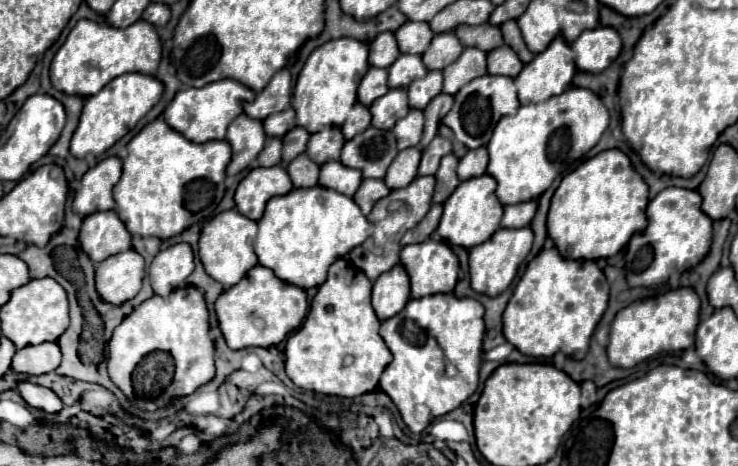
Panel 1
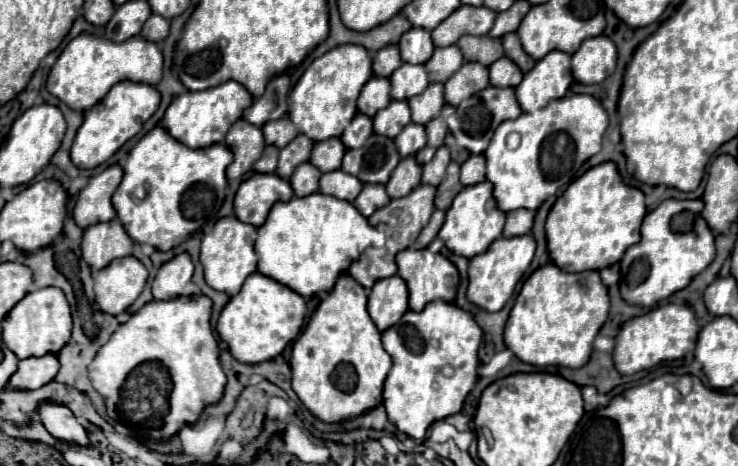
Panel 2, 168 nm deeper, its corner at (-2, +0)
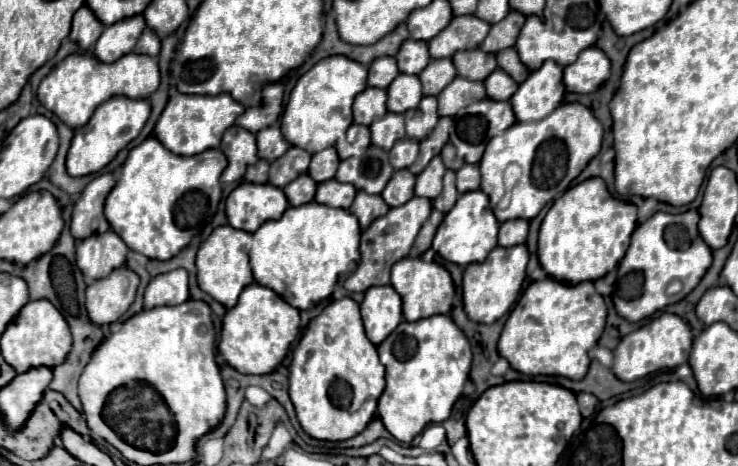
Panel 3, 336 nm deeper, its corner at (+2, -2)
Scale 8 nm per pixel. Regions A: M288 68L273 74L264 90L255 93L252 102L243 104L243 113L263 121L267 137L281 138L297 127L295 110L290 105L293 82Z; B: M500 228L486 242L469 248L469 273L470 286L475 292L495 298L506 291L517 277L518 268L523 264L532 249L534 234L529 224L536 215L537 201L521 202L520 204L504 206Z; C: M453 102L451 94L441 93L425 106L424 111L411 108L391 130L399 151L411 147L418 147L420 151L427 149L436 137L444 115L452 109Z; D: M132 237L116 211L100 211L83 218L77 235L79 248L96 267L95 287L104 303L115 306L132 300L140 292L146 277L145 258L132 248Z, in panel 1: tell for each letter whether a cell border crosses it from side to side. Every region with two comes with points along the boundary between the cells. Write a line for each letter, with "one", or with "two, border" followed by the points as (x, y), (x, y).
A: two, border (290, 107), (271, 113), (263, 121)
B: two, border (500, 227), (514, 228), (528, 227)
C: two, border (423, 111), (424, 122), (418, 146)
D: two, border (131, 248), (106, 257), (96, 266)

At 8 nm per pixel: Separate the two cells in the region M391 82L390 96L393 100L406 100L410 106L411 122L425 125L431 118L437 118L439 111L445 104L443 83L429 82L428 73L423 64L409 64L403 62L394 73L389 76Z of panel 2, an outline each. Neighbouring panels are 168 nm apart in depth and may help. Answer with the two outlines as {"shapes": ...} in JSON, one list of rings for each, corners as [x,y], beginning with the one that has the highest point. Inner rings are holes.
{"shapes":[[[[403,62],[394,73],[389,76],[391,82],[390,96],[393,100],[408,100],[417,94],[422,94],[427,86],[428,73],[423,64],[409,64]]],[[[443,83],[429,84],[422,94],[407,100],[411,111],[411,122],[425,125],[431,118],[437,118],[445,104]]]]}

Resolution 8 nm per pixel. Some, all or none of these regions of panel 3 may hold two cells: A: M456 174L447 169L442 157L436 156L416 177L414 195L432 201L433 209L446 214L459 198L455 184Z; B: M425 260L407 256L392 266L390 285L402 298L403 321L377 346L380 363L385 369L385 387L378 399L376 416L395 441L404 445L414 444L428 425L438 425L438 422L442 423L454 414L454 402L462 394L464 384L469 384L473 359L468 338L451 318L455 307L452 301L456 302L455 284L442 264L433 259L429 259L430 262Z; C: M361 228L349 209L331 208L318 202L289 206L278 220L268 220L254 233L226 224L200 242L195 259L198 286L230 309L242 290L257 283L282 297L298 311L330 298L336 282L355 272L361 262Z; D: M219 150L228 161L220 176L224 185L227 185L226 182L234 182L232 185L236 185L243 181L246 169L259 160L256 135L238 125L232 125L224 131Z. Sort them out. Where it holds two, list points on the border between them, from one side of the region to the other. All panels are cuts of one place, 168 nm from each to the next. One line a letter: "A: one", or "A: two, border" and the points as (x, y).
A: two, border (446, 168), (442, 176), (442, 189), (433, 201)
B: two, border (450, 315), (435, 314), (413, 321), (403, 320)
C: two, border (252, 233), (251, 244), (248, 250), (248, 262), (255, 282)
D: one

